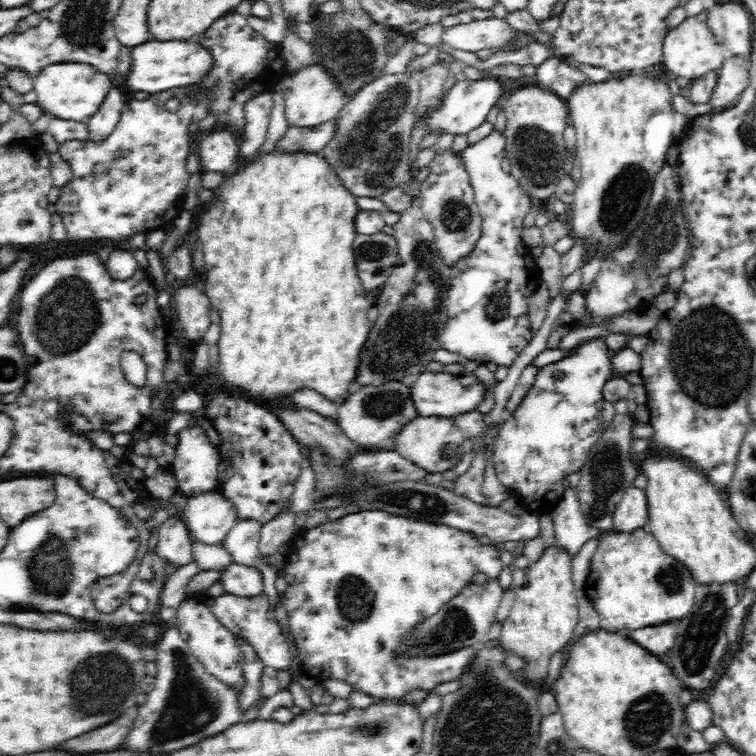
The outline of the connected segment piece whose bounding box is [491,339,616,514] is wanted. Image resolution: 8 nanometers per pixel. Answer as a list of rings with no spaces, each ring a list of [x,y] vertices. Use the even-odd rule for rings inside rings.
[[[603,339],[581,342],[569,356],[541,368],[520,406],[511,414],[506,414],[506,421],[494,438],[494,448],[491,449],[493,468],[498,480],[516,492],[528,511],[551,513],[567,486],[566,476],[581,472],[589,452],[601,438],[601,410],[605,402],[603,384],[616,377],[612,374],[612,354]]]

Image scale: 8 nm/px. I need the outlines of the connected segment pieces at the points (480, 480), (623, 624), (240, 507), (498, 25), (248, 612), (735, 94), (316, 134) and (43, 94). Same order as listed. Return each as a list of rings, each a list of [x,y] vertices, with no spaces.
[[[483,445],[479,447],[479,451],[474,457],[471,467],[461,476],[458,475],[455,480],[453,491],[456,494],[467,496],[478,504],[488,504],[488,501],[480,495],[480,488],[482,488],[482,484],[484,483],[485,468],[487,465],[486,454],[489,451],[490,448],[484,448]]]
[[[645,527],[632,532],[605,532],[592,557],[586,591],[599,616],[600,628],[624,632],[676,622],[694,606],[696,583],[682,563],[662,552]]]
[[[223,391],[205,398],[208,400],[208,406],[204,408],[204,416],[211,421],[219,435],[219,491],[232,503],[237,519],[252,519],[258,521],[260,526],[274,520],[291,506],[296,478],[302,472],[301,464],[304,460],[301,444],[270,410],[259,408],[248,400],[240,400],[238,396],[229,396]]]
[[[486,18],[486,20],[470,20],[466,24],[446,26],[442,34],[442,42],[446,48],[458,48],[476,52],[482,48],[494,48],[495,45],[507,41],[514,29],[506,19]]]
[[[207,592],[198,593],[193,598],[208,605],[218,621],[222,623],[232,634],[247,638],[247,642],[256,651],[258,658],[266,667],[276,670],[286,670],[292,662],[290,648],[286,638],[282,635],[282,629],[278,625],[275,612],[265,594],[242,598],[224,593],[217,597],[211,597]]]
[[[727,55],[716,71],[716,84],[711,92],[709,104],[714,110],[725,110],[734,105],[749,86],[749,57]]]
[[[334,121],[305,129],[288,127],[286,134],[278,140],[278,144],[276,144],[273,151],[293,155],[298,153],[318,153],[326,144],[330,143],[334,134]]]
[[[55,61],[54,64],[46,64],[33,79],[33,90],[44,113],[78,122],[85,121],[94,114],[102,104],[106,92],[117,83],[110,81],[108,75],[95,66],[82,61]]]

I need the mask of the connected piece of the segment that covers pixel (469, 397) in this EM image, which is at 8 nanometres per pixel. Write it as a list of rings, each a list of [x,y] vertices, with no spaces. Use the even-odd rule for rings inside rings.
[[[424,372],[418,376],[418,382],[410,382],[414,388],[414,405],[417,406],[419,416],[437,416],[454,418],[458,415],[464,415],[465,412],[472,412],[478,409],[480,402],[486,398],[486,385],[480,382],[480,379],[472,374],[452,375],[444,372]]]

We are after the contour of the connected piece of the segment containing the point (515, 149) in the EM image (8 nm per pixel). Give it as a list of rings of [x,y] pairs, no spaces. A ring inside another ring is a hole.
[[[541,86],[520,87],[512,94],[508,94],[506,98],[502,96],[498,100],[497,107],[504,110],[506,117],[505,140],[506,140],[506,158],[508,158],[511,166],[509,172],[521,185],[522,188],[532,197],[540,199],[553,198],[558,183],[565,178],[564,172],[565,162],[565,146],[563,133],[567,127],[566,117],[569,116],[569,110],[566,100],[560,98],[552,91],[541,88]]]

